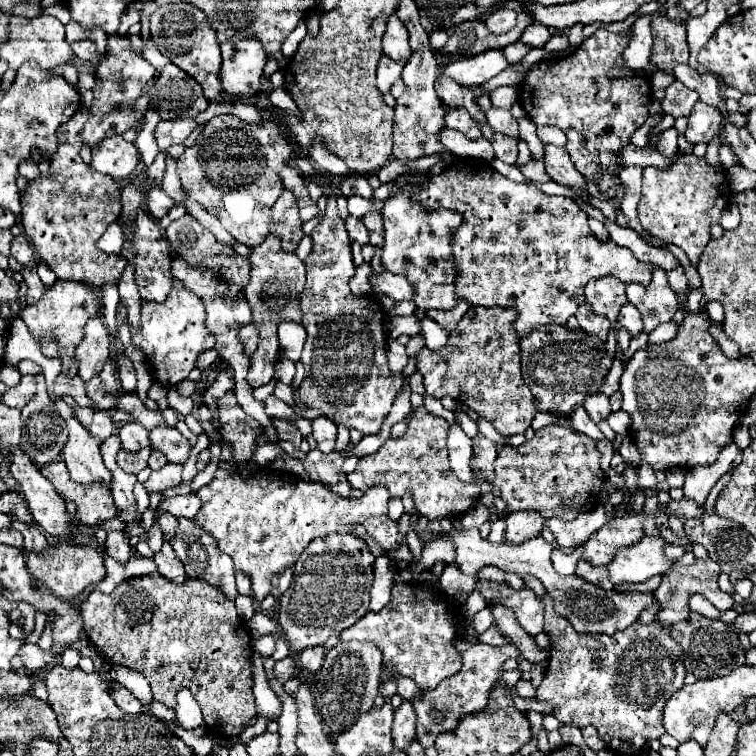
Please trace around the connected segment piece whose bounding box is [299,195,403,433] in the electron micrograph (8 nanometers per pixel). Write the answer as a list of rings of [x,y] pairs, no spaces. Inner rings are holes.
[[[335,195],[327,197],[325,215],[313,229],[311,239],[313,251],[305,259],[307,283],[301,293],[307,341],[301,355],[305,379],[299,387],[299,399],[309,409],[323,411],[335,425],[361,433],[379,433],[401,389],[403,377],[401,373],[391,373],[387,367],[387,333],[381,303],[371,295],[357,297],[349,291],[355,265],[345,221],[337,215]]]

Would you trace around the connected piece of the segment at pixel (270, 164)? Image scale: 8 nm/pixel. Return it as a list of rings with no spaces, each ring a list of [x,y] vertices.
[[[217,115],[209,123],[205,123],[195,145],[185,149],[185,153],[177,159],[177,173],[193,201],[203,205],[209,213],[213,213],[239,243],[247,247],[255,247],[271,233],[269,231],[271,207],[277,201],[277,197],[283,193],[279,171],[289,161],[291,155],[293,149],[277,123],[263,121],[259,125],[253,125],[233,115]]]

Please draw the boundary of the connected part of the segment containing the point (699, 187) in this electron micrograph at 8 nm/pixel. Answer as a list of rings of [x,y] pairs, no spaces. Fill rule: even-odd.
[[[683,154],[667,169],[645,167],[641,201],[637,205],[639,221],[649,235],[675,243],[687,253],[689,261],[697,265],[705,245],[711,239],[709,227],[721,221],[721,213],[727,207],[731,195],[733,193],[725,171],[709,165],[705,157]]]

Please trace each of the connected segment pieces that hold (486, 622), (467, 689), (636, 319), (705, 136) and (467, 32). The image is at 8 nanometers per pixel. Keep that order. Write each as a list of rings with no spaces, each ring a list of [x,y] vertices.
[[[485,607],[483,611],[479,611],[479,615],[477,615],[477,617],[473,617],[471,625],[473,625],[473,629],[475,629],[479,635],[481,635],[481,633],[485,633],[485,631],[493,625],[493,617],[491,617],[489,607]]]
[[[457,639],[455,647],[461,651],[461,657],[463,657],[461,671],[455,673],[451,679],[441,681],[441,685],[437,685],[437,689],[425,691],[423,697],[411,701],[415,707],[415,713],[417,713],[417,741],[425,749],[435,743],[435,737],[439,733],[451,731],[463,715],[485,709],[491,687],[497,681],[497,673],[503,671],[503,663],[507,659],[513,659],[513,645],[503,645],[503,647],[491,647],[485,643],[471,645],[463,639]]]
[[[633,304],[623,306],[618,317],[618,323],[631,337],[637,337],[637,333],[643,331],[641,313],[633,307]]]
[[[697,101],[697,105],[693,107],[693,113],[689,115],[685,137],[691,145],[697,145],[701,141],[709,143],[713,135],[719,131],[719,123],[721,123],[721,111],[717,107]]]
[[[523,11],[517,17],[517,25],[509,33],[495,35],[495,33],[489,33],[489,29],[485,29],[483,21],[463,21],[449,35],[449,41],[441,51],[443,53],[457,53],[461,57],[473,57],[473,55],[479,55],[487,49],[503,49],[503,47],[519,41],[523,29],[529,23],[533,23],[533,19],[529,17],[529,13]]]

